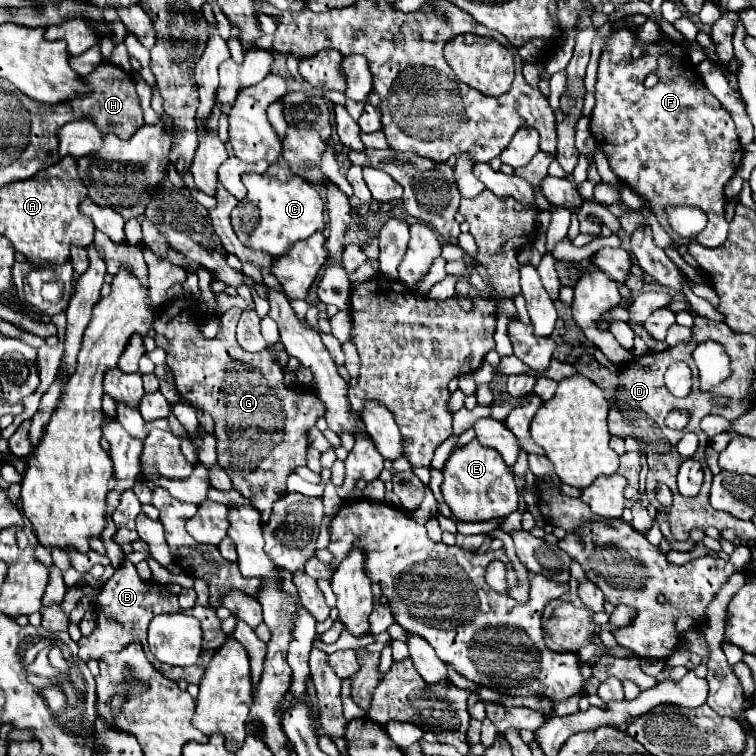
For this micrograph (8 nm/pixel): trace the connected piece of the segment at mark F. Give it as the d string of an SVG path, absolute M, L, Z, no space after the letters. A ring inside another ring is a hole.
M621 28L603 48L595 82L591 134L609 158L617 178L653 208L673 242L687 244L691 240L673 232L665 208L687 204L701 208L709 218L705 230L697 234L697 242L705 248L717 248L729 234L723 188L743 160L733 118L701 84L687 52L677 42L661 40L649 46L649 54L641 58L631 56L631 44L631 32ZM649 72L659 76L659 84L651 90L643 86Z

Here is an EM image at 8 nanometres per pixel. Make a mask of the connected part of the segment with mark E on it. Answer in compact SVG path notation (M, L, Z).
M471 440L449 456L443 468L441 492L453 516L461 522L481 522L509 516L519 506L519 492L511 468L501 460L501 454L495 448L481 446L477 440Z

